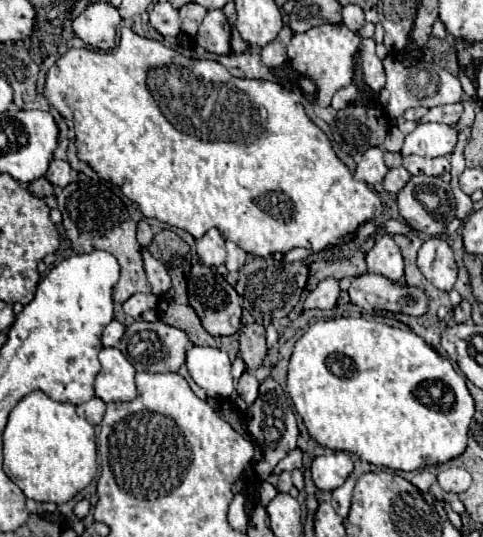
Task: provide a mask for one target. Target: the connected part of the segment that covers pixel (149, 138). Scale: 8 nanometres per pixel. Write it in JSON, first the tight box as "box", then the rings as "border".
{"box":[44,27,382,257],"border":[[[128,27],[122,29],[120,43],[108,53],[88,51],[88,49],[70,49],[66,55],[62,55],[46,75],[44,95],[52,103],[52,107],[58,109],[66,121],[70,121],[72,127],[82,127],[82,133],[76,133],[78,157],[82,161],[86,161],[98,173],[98,177],[108,179],[114,185],[118,185],[128,199],[138,203],[144,217],[154,217],[172,227],[184,229],[190,235],[194,235],[196,239],[200,239],[208,229],[218,227],[218,231],[222,233],[225,240],[229,239],[238,243],[246,253],[252,253],[256,257],[286,253],[294,247],[302,247],[302,249],[320,253],[320,251],[328,251],[332,247],[340,247],[346,237],[352,237],[360,225],[364,225],[366,221],[370,221],[374,217],[374,207],[376,207],[376,217],[382,213],[382,201],[380,201],[378,193],[368,183],[356,181],[352,177],[346,163],[340,161],[340,157],[334,153],[332,143],[326,137],[326,133],[310,121],[302,103],[298,103],[288,89],[284,89],[278,83],[262,81],[262,79],[252,79],[252,81],[236,79],[218,61],[186,59],[182,55],[178,57],[178,53],[164,47],[160,41],[140,37],[138,33],[134,33]]]}

